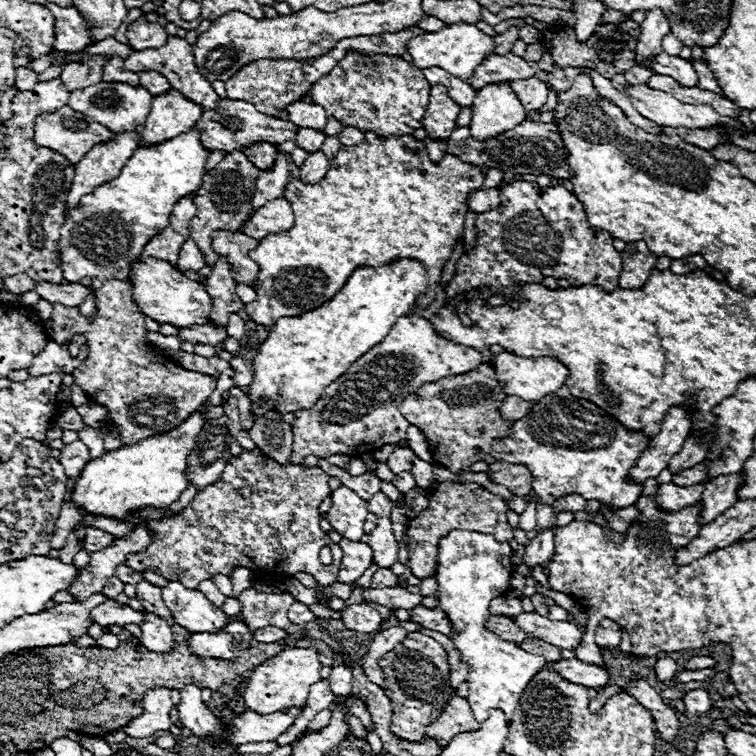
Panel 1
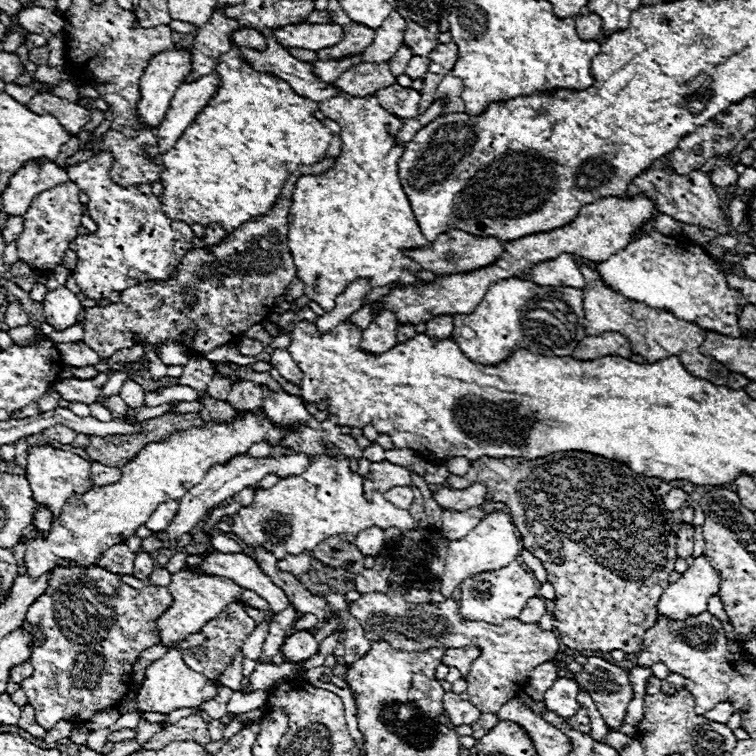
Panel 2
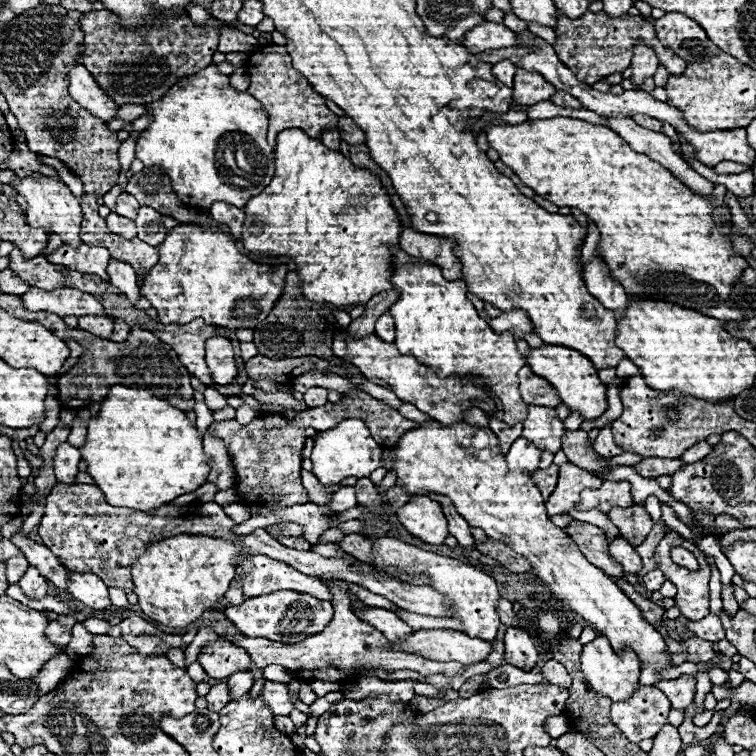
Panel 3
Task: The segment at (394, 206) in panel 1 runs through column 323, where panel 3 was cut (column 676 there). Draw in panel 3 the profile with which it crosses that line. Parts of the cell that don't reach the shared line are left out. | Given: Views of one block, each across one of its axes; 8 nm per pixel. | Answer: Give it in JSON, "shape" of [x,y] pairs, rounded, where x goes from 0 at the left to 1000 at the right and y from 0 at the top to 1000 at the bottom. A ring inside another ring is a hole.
{"shape":[[[733,153],[733,156],[722,156],[722,159],[696,159],[690,164],[659,164],[659,167],[638,167],[638,172],[643,175],[643,183],[646,183],[646,190],[648,196],[659,198],[661,204],[661,212],[677,222],[683,228],[683,233],[696,243],[701,246],[704,251],[709,251],[709,257],[714,257],[717,262],[733,267],[735,272],[749,272],[749,275],[765,275],[770,278],[778,288],[783,288],[783,294],[791,299],[794,304],[794,320],[791,320],[791,339],[796,341],[796,347],[807,354],[807,362],[810,368],[815,368],[823,381],[828,384],[828,389],[833,394],[854,394],[857,397],[873,397],[873,399],[889,399],[889,402],[897,402],[902,407],[913,407],[913,410],[921,410],[921,413],[929,413],[929,415],[937,415],[942,421],[952,421],[952,423],[979,423],[981,413],[979,410],[971,410],[974,402],[968,402],[968,397],[963,394],[966,392],[966,378],[976,370],[979,360],[984,360],[984,354],[989,352],[989,347],[981,341],[981,339],[974,339],[968,333],[968,325],[963,323],[963,312],[958,312],[958,304],[950,302],[942,291],[942,270],[931,262],[926,262],[923,257],[918,257],[913,249],[907,249],[905,243],[899,243],[889,228],[884,228],[878,220],[873,220],[870,214],[860,212],[857,206],[852,204],[844,204],[839,201],[812,172],[802,169],[802,167],[788,167],[788,164],[778,164],[772,159],[765,159],[765,156],[746,156],[746,153]]]}

